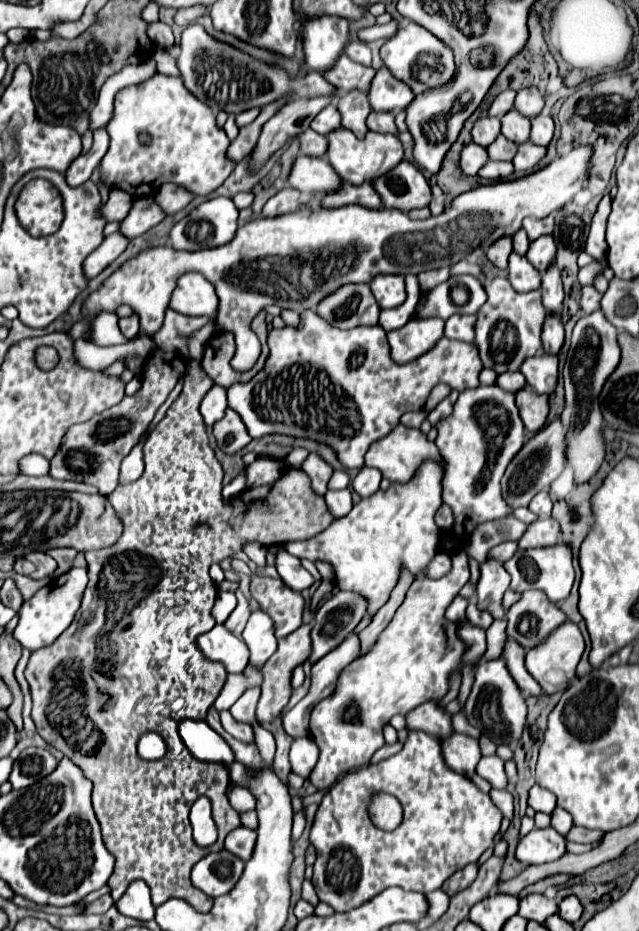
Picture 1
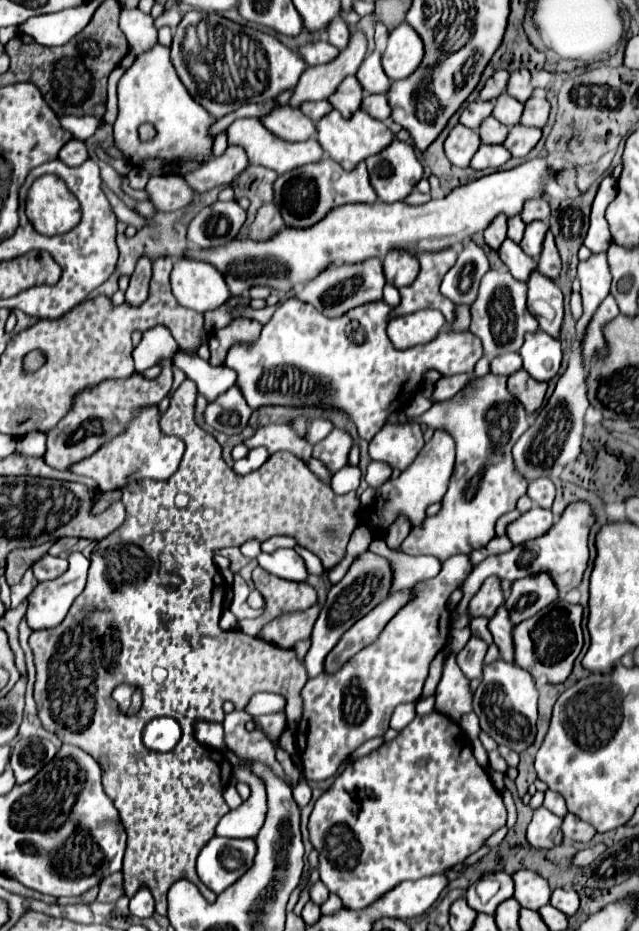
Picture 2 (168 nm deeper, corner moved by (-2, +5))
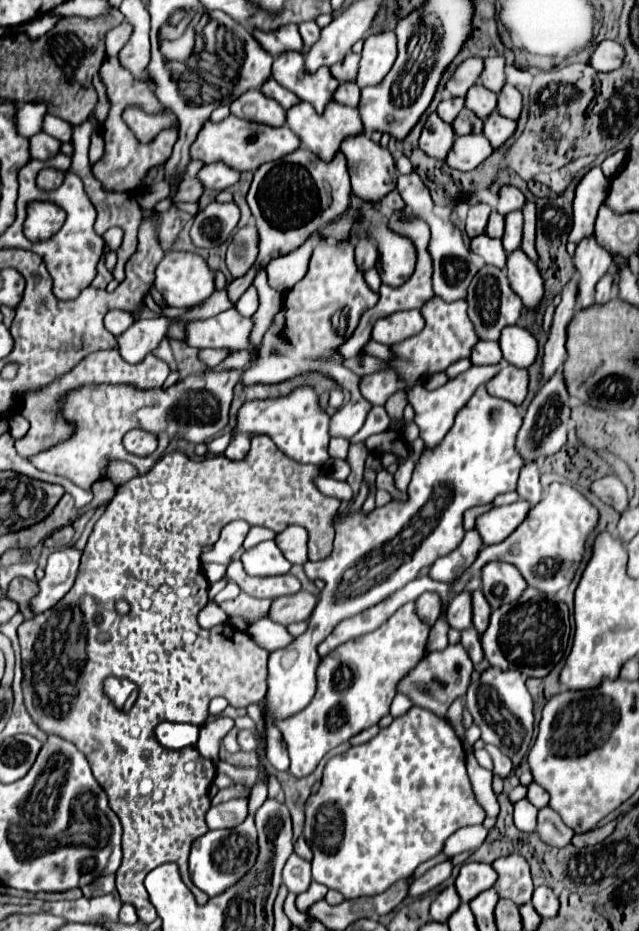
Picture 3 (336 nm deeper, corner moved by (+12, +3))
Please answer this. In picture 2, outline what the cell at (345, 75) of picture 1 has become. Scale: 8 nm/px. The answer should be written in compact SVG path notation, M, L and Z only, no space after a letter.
M325 40L303 44L297 52L299 52L299 56L303 56L305 64L323 64L327 60L333 60L339 54L339 50L333 48L331 44L327 44Z

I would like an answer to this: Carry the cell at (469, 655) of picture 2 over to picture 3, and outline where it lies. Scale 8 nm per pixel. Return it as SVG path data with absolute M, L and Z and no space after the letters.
M449 644L443 652L429 652L401 682L399 682L399 692L407 694L415 706L429 708L437 716L445 716L447 706L465 694L469 686L469 678L473 672L473 662L463 648L463 644Z

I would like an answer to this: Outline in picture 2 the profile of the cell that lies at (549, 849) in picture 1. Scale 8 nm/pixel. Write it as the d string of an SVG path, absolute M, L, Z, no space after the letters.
M537 808L533 812L533 820L527 828L527 840L535 848L553 848L555 844L561 844L561 818L549 812L547 808Z

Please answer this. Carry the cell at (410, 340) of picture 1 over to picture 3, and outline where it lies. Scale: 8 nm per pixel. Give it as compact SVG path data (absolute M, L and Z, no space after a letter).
M419 310L397 312L397 314L391 314L389 318L381 318L375 322L373 340L385 346L393 346L397 342L403 342L405 338L419 334L423 326L425 326L425 320Z

